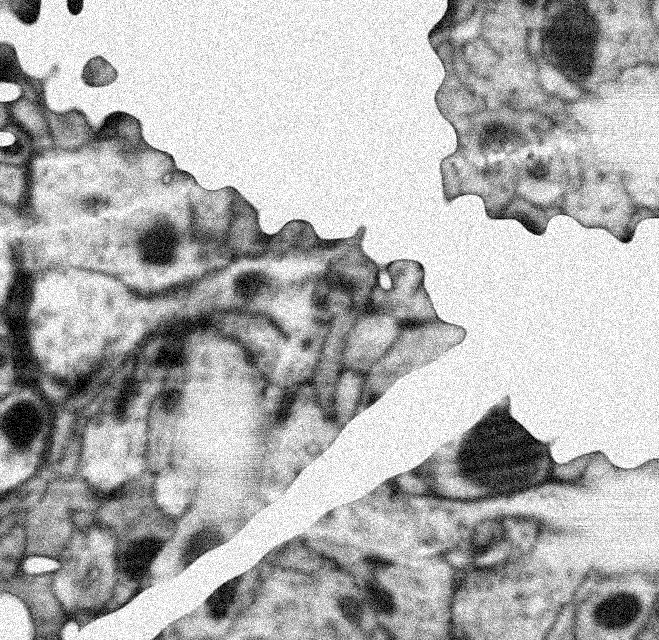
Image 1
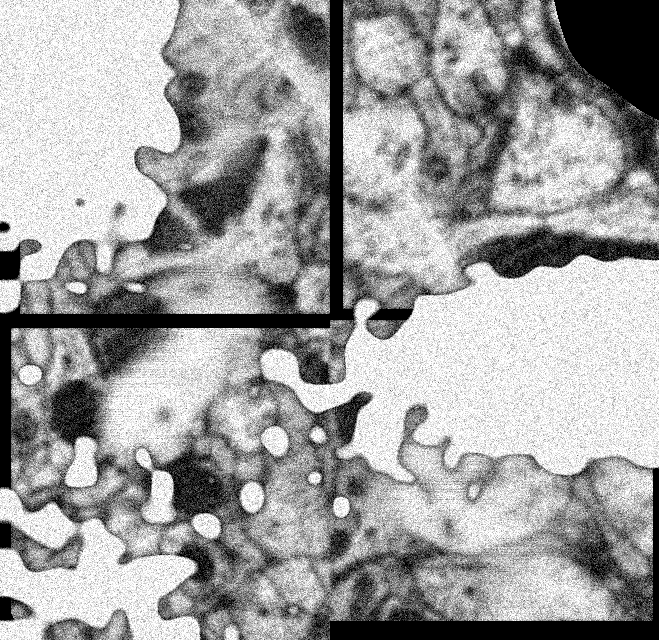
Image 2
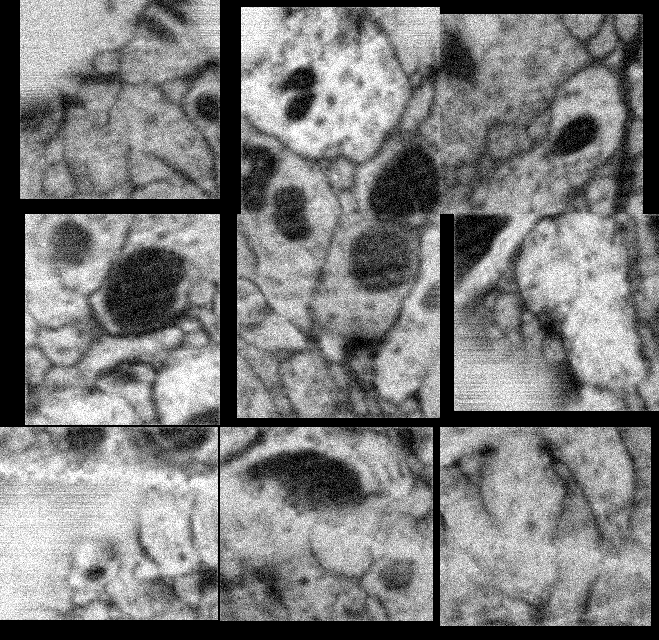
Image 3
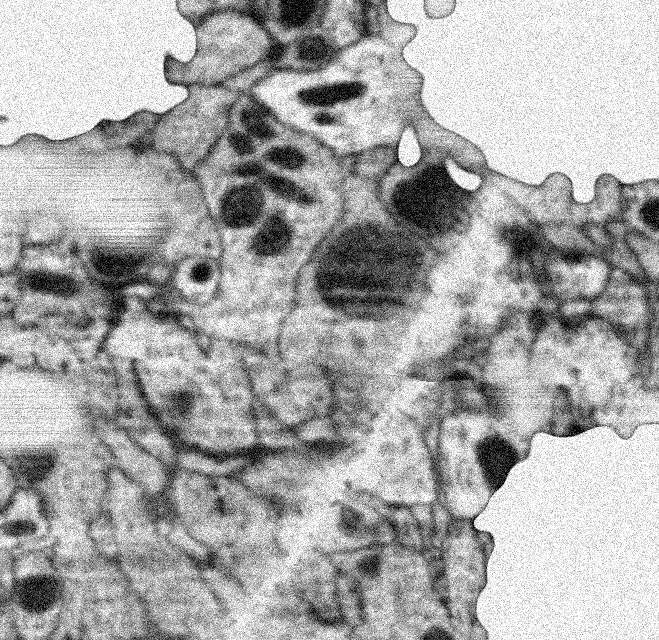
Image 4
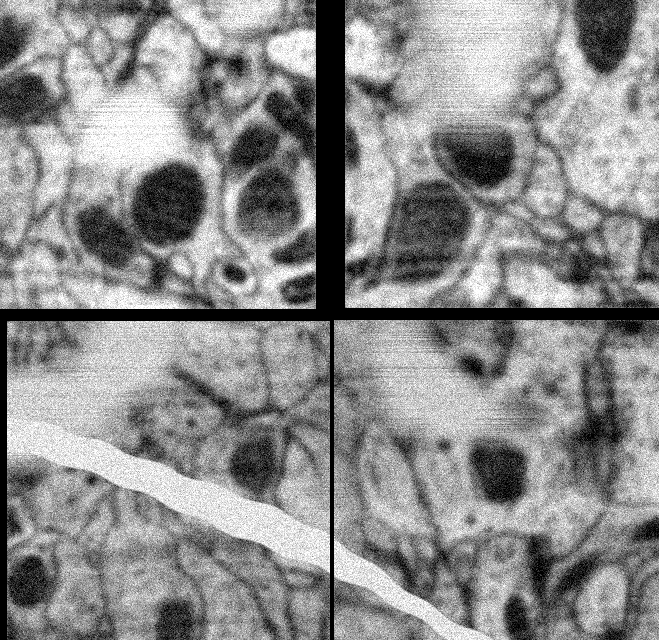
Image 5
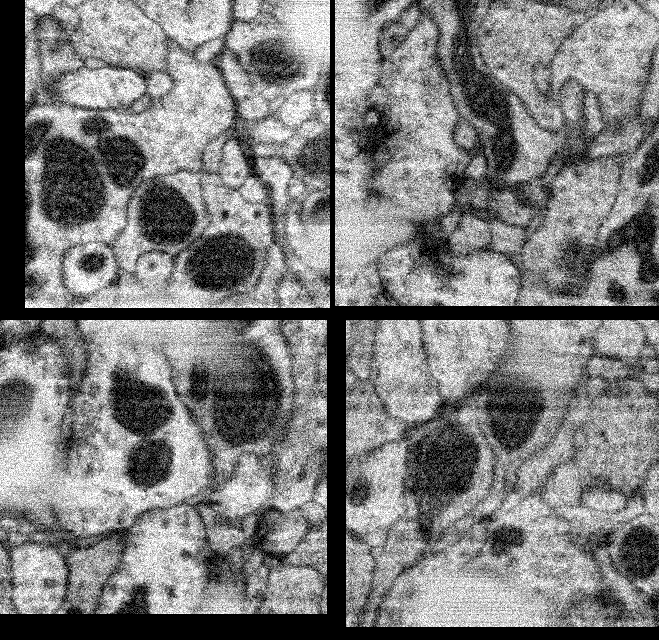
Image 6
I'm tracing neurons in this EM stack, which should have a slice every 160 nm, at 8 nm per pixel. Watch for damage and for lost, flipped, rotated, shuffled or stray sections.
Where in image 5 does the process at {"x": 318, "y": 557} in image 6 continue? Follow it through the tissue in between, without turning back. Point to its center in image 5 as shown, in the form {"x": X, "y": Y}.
{"x": 311, "y": 603}

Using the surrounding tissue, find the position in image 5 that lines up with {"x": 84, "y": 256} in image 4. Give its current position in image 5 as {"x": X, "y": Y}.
{"x": 110, "y": 194}

